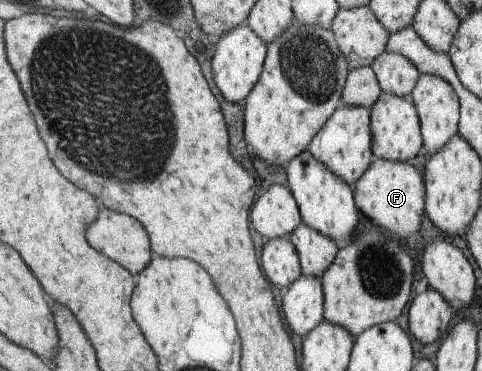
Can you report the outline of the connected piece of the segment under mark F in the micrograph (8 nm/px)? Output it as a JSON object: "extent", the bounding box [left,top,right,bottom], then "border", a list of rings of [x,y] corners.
{"extent":[355,158,426,243],"border":[[[374,158],[370,168],[358,180],[355,187],[355,200],[358,202],[358,207],[373,226],[392,233],[404,243],[419,232],[426,211],[423,210],[423,206],[426,206],[426,184],[423,184],[423,178],[411,166],[411,162],[391,162]]]}

